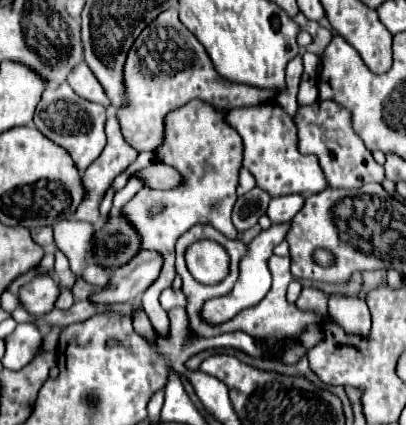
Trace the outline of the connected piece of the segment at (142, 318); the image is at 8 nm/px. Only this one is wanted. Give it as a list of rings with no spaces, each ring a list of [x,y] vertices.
[[[138,310],[138,313],[132,316],[132,318],[134,318],[134,328],[136,328],[142,336],[146,336],[146,338],[152,342],[152,340],[154,340],[154,328],[150,328],[152,324],[150,324],[150,320],[148,320],[148,316],[144,310]]]

